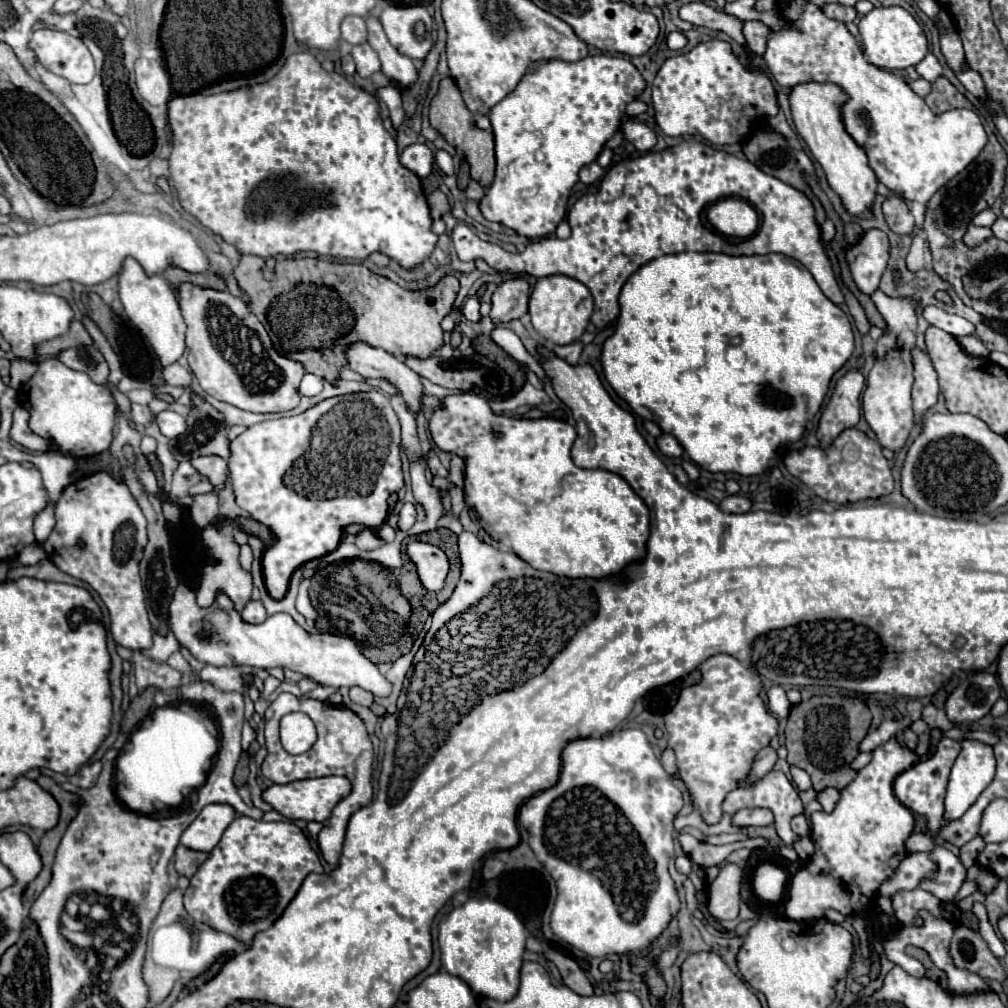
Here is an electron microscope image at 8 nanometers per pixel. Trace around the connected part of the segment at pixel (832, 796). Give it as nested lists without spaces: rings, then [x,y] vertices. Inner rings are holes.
[[[824,789],[818,793],[818,801],[826,813],[832,813],[836,803],[838,803],[838,791],[836,789]]]

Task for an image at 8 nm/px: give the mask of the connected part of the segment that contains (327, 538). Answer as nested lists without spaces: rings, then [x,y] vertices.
[[[378,391],[326,399],[296,417],[282,417],[276,421],[252,425],[234,441],[230,441],[228,477],[236,505],[248,511],[252,519],[266,525],[274,533],[274,543],[262,553],[262,573],[272,599],[284,597],[294,569],[298,569],[306,561],[334,551],[340,543],[344,527],[360,523],[374,529],[386,521],[388,497],[392,491],[400,491],[400,487],[404,485],[398,453],[400,423],[394,409],[390,409],[388,397]]]

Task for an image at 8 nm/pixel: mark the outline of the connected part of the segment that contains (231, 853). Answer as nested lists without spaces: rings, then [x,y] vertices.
[[[238,815],[224,831],[210,857],[198,867],[184,893],[188,915],[246,945],[284,913],[308,873],[322,873],[322,863],[308,839],[290,821],[256,821]]]

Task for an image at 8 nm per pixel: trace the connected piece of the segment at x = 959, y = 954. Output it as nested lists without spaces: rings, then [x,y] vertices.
[[[958,925],[954,929],[954,937],[950,941],[950,957],[958,969],[966,969],[970,973],[980,975],[982,979],[994,979],[1002,983],[1006,979],[1006,971],[1000,961],[990,953],[986,941],[978,931],[968,929],[966,925]]]

